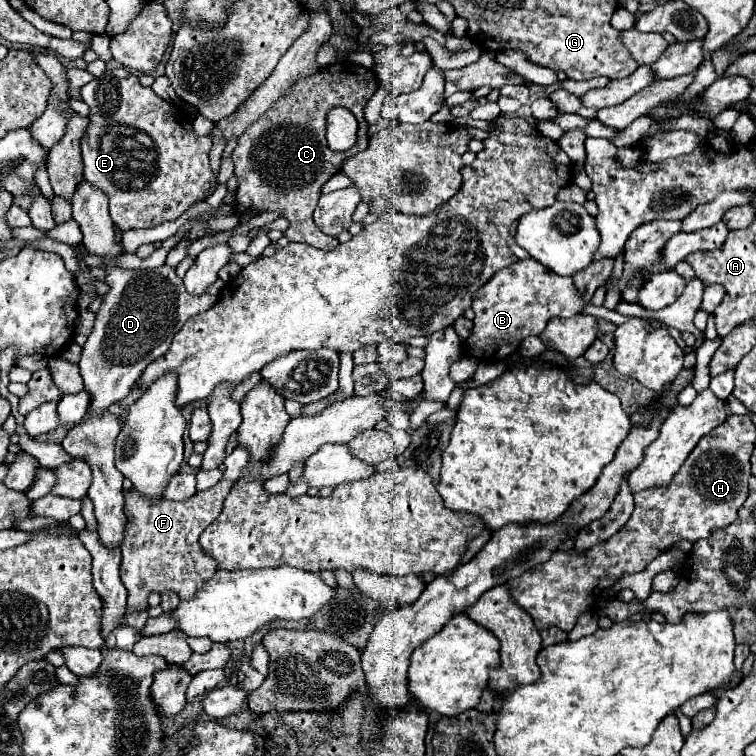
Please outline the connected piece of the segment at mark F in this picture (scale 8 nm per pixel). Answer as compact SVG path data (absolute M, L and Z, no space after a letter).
M220 479L210 489L198 491L184 501L144 499L136 489L124 489L124 515L128 519L124 529L122 567L120 577L128 589L128 609L146 605L150 591L176 591L180 599L190 599L202 581L216 573L216 559L212 559L198 543L202 529L206 529L222 511L222 503L232 489L232 481Z

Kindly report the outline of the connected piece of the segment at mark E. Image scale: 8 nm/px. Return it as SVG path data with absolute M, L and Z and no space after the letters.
M114 69L114 81L92 79L80 89L80 97L90 107L88 131L80 141L84 179L98 185L110 197L110 217L120 231L156 227L164 221L172 221L192 203L202 201L212 193L218 177L212 171L208 157L212 149L210 135L196 135L186 113L174 103L160 99L150 87L142 87L132 71Z

